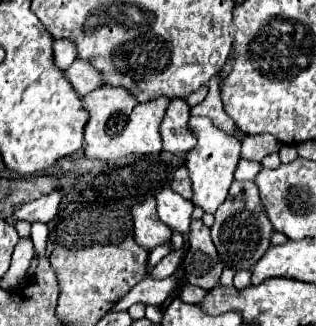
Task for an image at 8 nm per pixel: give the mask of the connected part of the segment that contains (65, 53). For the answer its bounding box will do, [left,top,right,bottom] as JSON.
[53,38,77,70]

